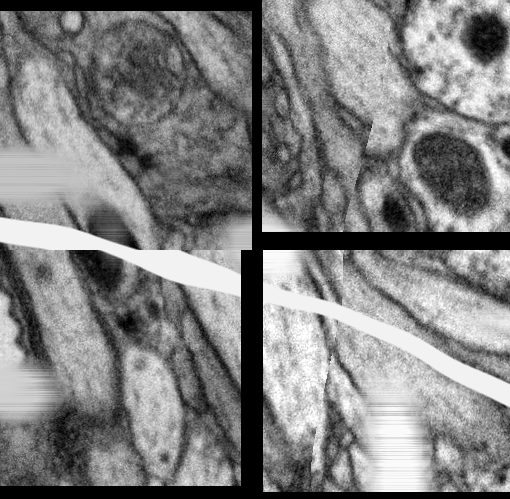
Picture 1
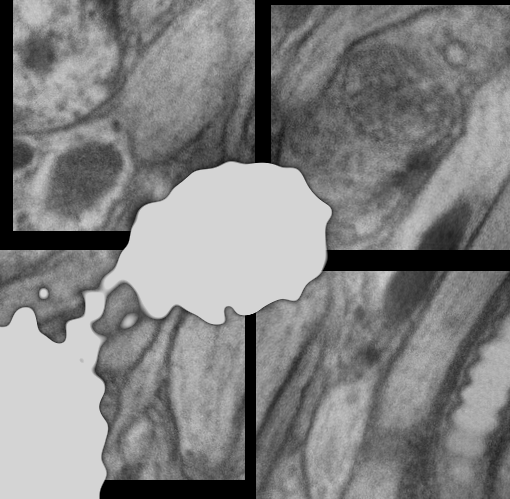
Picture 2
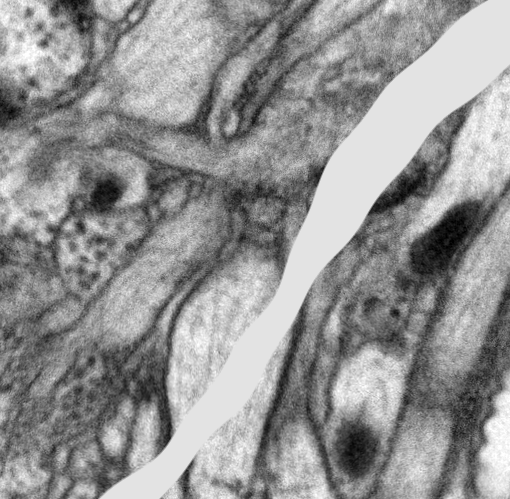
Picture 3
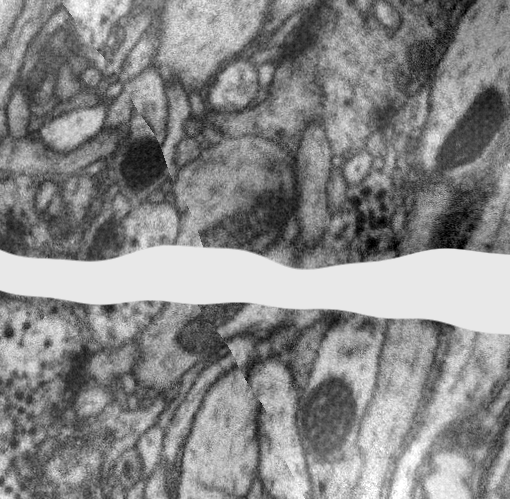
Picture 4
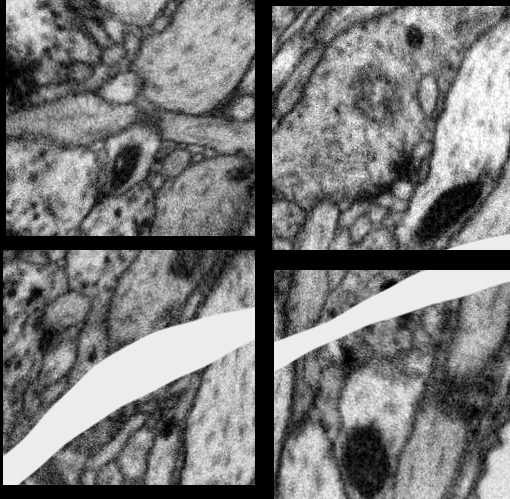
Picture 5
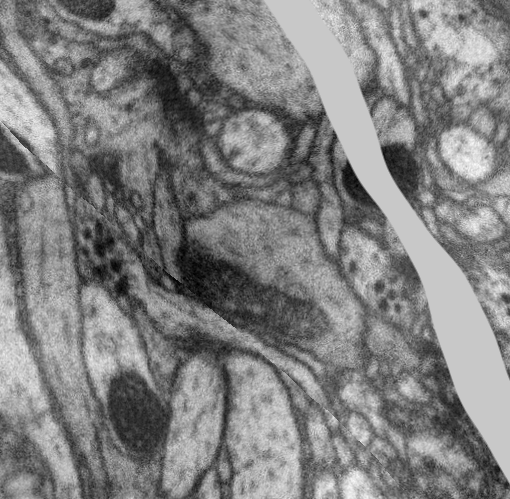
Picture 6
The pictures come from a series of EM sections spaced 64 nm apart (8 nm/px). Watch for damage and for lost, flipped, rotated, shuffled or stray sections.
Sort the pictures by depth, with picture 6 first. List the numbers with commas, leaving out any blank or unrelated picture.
6, 4, 5, 3, 2, 1

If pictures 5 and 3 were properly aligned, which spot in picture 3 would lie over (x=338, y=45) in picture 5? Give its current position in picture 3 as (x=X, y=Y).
(x=321, y=44)

